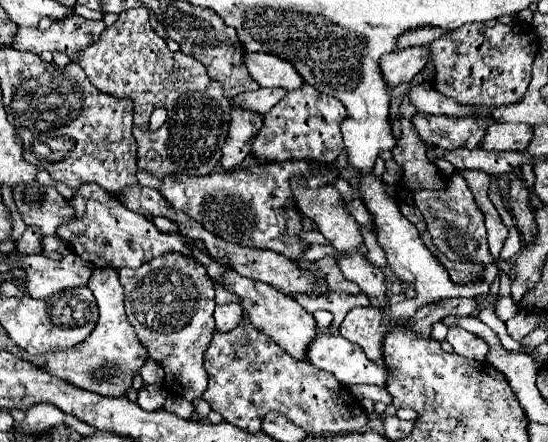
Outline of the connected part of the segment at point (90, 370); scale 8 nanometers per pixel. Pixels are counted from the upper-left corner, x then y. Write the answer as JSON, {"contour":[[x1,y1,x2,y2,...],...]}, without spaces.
{"contour":[[97,268,95,276,89,280,87,286,91,288,99,306,99,320,89,338,71,348,51,350,39,356,33,356,29,352,19,352,19,358,35,366,41,366,43,370,63,378,65,382,85,388,89,392,97,392,101,396,121,396,131,386,133,374,139,372,139,368,149,358,149,352,145,346,141,346,135,328,131,328,127,320,123,308,125,296,123,296,123,286,119,282,119,272,113,268]]}

